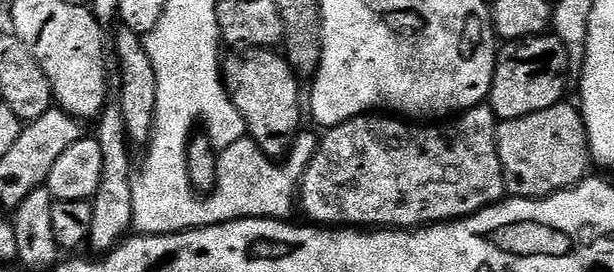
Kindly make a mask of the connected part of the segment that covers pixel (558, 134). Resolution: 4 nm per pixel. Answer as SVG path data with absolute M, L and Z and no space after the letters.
M563 101L552 105L552 109L540 109L540 113L532 113L528 117L501 120L498 124L498 156L506 190L513 198L546 199L558 191L575 187L591 174L590 167L592 168L590 138L581 110L575 104L573 107L570 101Z

